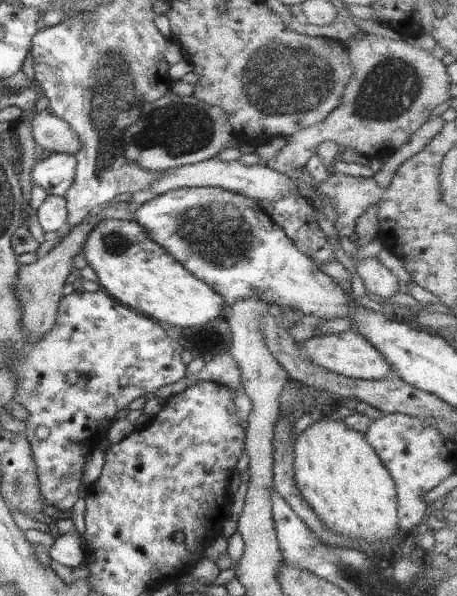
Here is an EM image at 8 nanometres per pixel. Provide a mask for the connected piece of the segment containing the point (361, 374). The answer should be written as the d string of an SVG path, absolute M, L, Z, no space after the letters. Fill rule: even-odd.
M344 329L341 334L318 335L302 343L304 354L307 354L317 365L352 377L364 380L383 380L394 373L393 366L377 351L373 344L361 334Z

